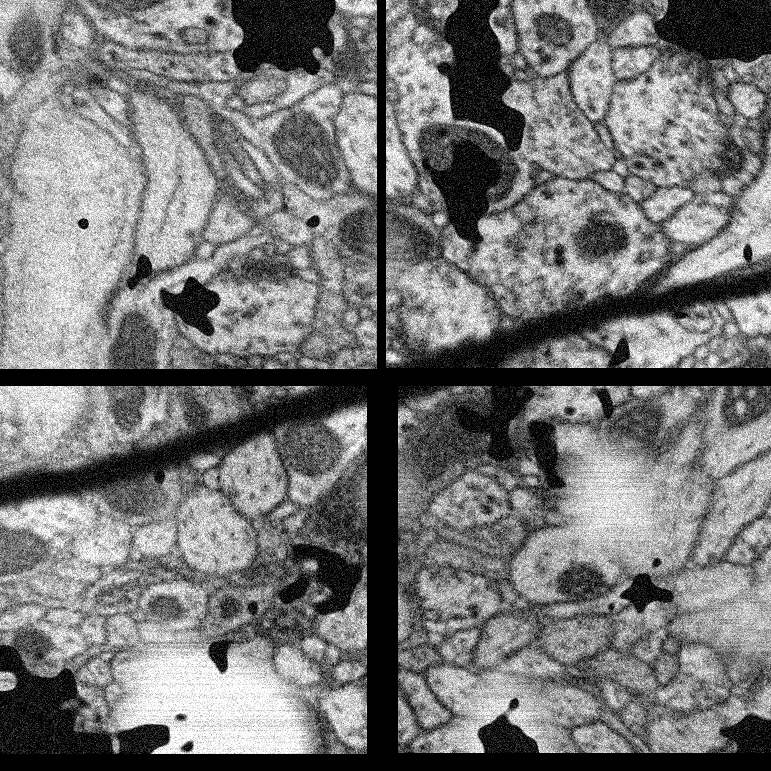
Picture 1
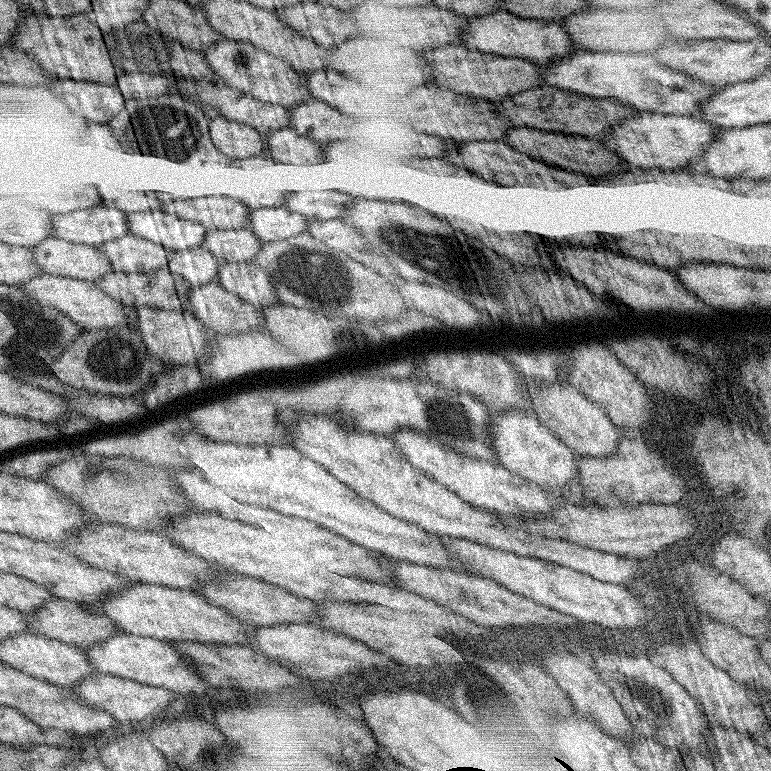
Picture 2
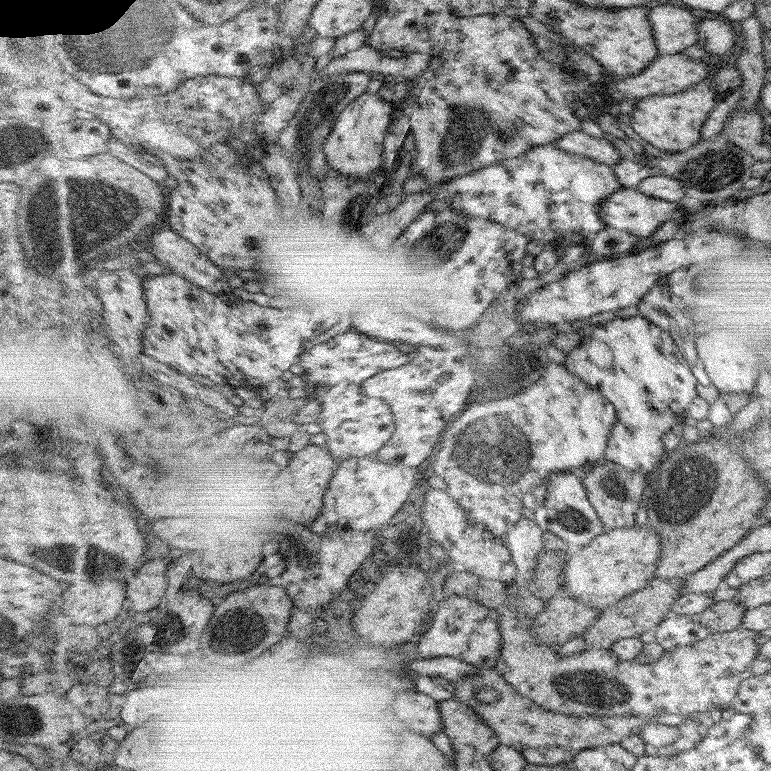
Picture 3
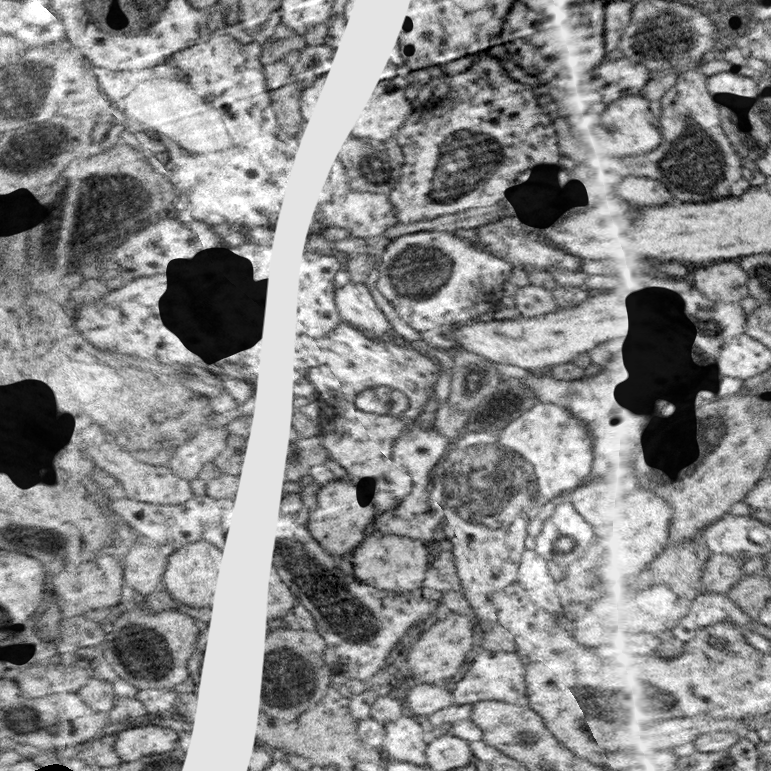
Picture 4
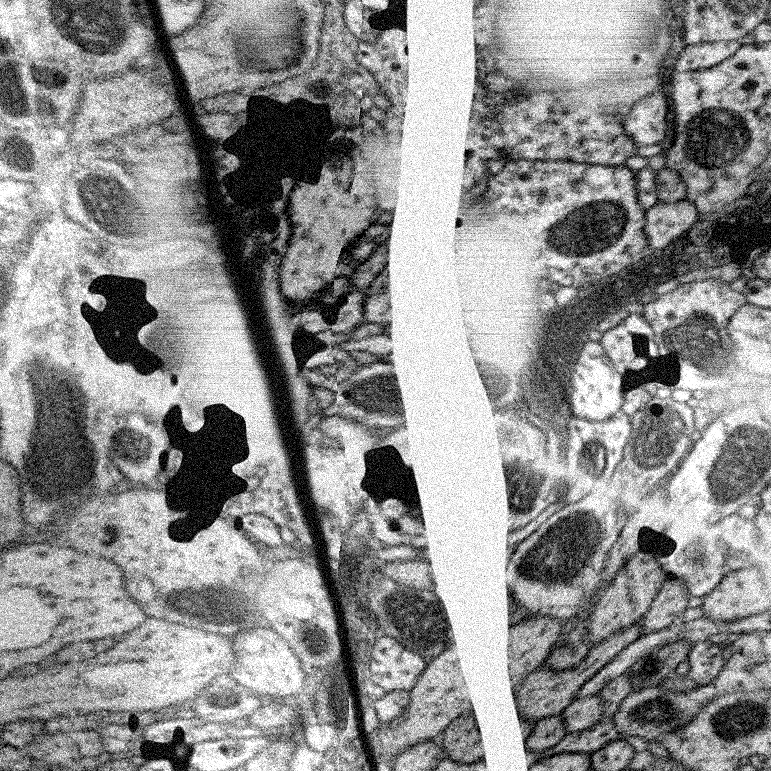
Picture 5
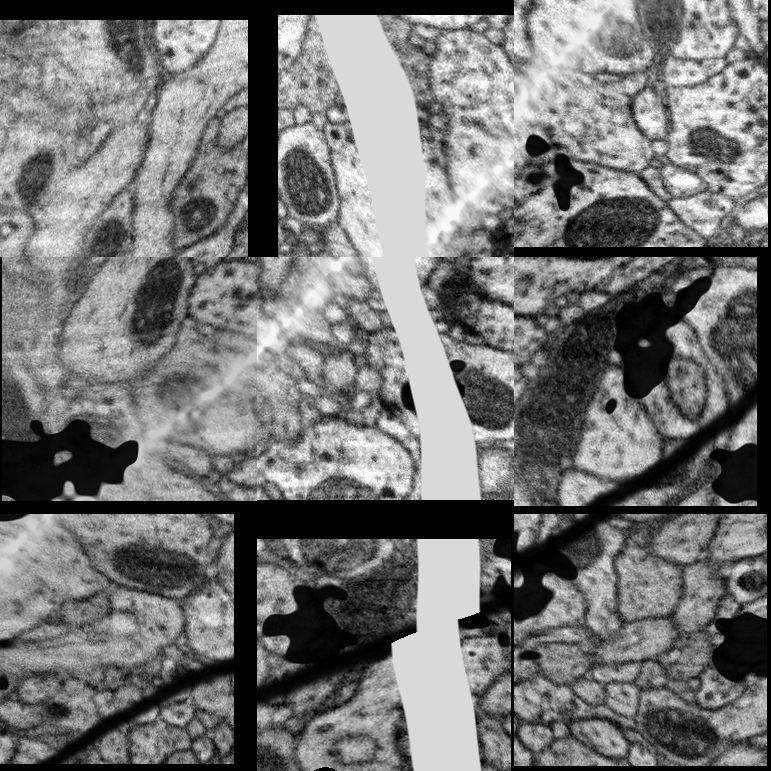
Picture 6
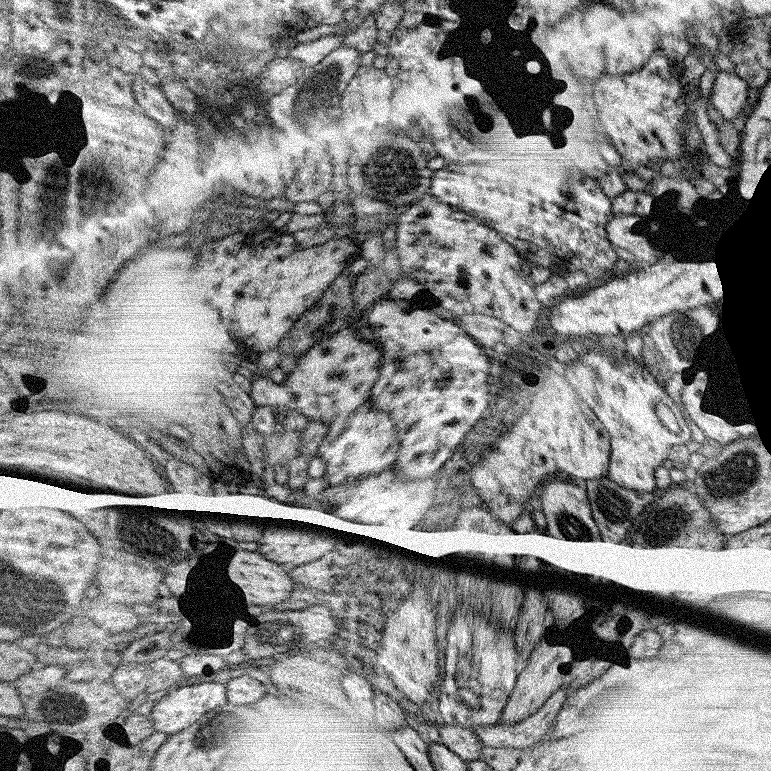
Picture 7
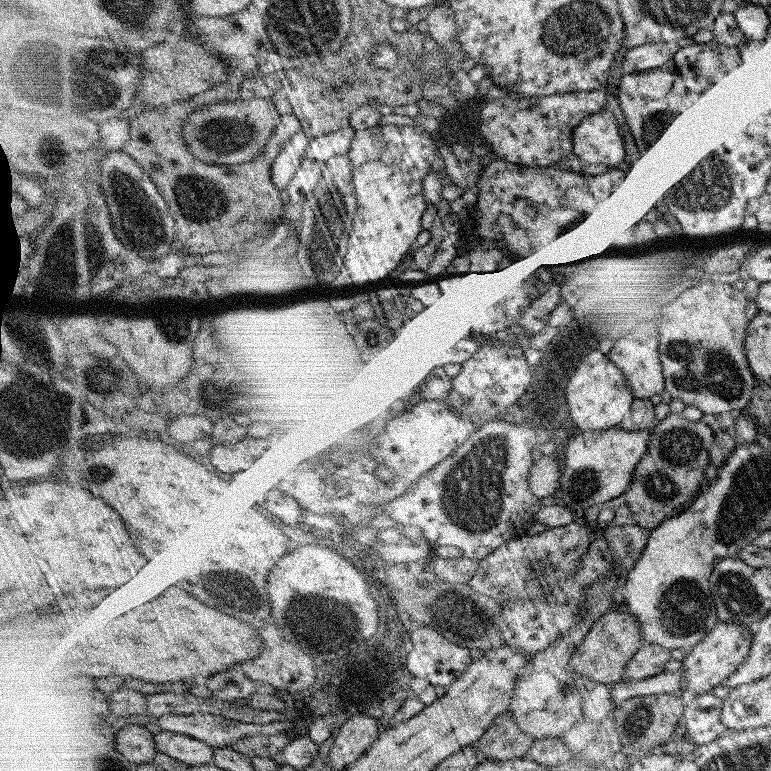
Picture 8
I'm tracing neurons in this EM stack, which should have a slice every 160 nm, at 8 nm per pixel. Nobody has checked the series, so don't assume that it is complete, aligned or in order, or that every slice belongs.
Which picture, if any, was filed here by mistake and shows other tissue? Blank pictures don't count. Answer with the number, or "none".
2

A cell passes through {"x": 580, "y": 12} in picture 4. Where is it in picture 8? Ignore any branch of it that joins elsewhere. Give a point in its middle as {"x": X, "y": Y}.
{"x": 598, "y": 141}

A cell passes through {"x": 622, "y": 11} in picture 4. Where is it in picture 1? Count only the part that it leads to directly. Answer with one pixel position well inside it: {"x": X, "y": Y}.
{"x": 641, "y": 29}

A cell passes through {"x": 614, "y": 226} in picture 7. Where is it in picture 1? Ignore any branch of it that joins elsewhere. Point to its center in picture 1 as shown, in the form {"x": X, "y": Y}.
{"x": 697, "y": 223}

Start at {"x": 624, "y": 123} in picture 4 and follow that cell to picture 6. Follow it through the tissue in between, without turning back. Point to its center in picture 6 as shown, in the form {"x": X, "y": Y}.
{"x": 728, "y": 130}

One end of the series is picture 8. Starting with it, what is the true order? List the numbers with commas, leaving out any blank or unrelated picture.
8, 5, 6, 1, 7, 3, 4

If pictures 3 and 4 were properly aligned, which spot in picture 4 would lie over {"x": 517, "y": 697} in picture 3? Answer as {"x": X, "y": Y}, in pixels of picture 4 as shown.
{"x": 558, "y": 738}

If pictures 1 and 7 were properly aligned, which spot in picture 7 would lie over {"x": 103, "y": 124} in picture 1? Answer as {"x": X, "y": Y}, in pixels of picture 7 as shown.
{"x": 123, "y": 99}

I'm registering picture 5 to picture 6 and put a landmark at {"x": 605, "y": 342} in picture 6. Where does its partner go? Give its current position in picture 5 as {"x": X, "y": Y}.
{"x": 580, "y": 329}

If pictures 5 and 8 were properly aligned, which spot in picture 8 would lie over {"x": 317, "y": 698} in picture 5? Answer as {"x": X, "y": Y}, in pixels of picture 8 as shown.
{"x": 323, "y": 682}

